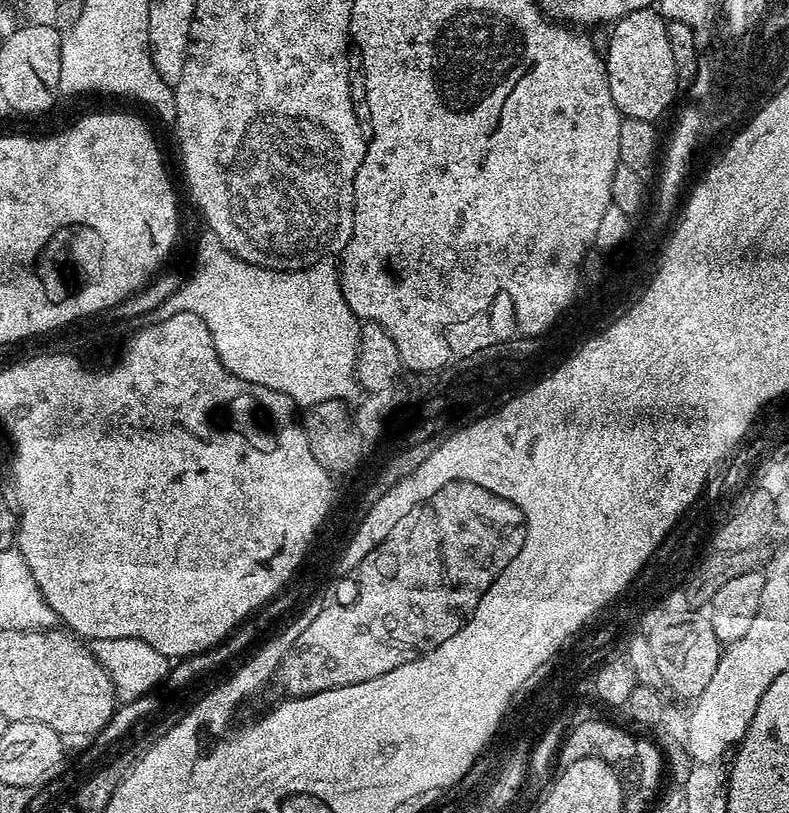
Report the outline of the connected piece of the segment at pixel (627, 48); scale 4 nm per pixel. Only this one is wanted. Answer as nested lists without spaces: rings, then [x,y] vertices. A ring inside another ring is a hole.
[[[655,7],[643,8],[615,21],[613,28],[616,29],[608,40],[606,67],[614,106],[621,117],[659,121],[659,116],[671,106],[678,89],[666,20]]]

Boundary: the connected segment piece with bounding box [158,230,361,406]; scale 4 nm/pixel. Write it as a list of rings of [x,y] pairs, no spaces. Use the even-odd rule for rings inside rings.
[[[207,230],[199,233],[196,244],[196,256],[200,259],[200,268],[192,272],[192,277],[188,281],[181,283],[175,292],[168,297],[158,308],[161,317],[173,316],[176,312],[189,312],[196,314],[202,322],[206,322],[206,330],[210,330],[210,338],[214,338],[214,346],[218,350],[220,360],[235,376],[242,378],[246,382],[254,382],[258,386],[266,386],[270,390],[278,390],[292,399],[293,404],[301,406],[308,403],[320,403],[327,400],[347,401],[352,391],[357,391],[356,382],[356,347],[360,341],[361,321],[352,313],[346,298],[340,289],[340,273],[337,265],[332,262],[321,262],[311,268],[303,268],[297,272],[279,272],[273,268],[260,268],[257,264],[251,264],[245,260],[240,260],[233,254],[227,252],[220,245],[218,234]]]

